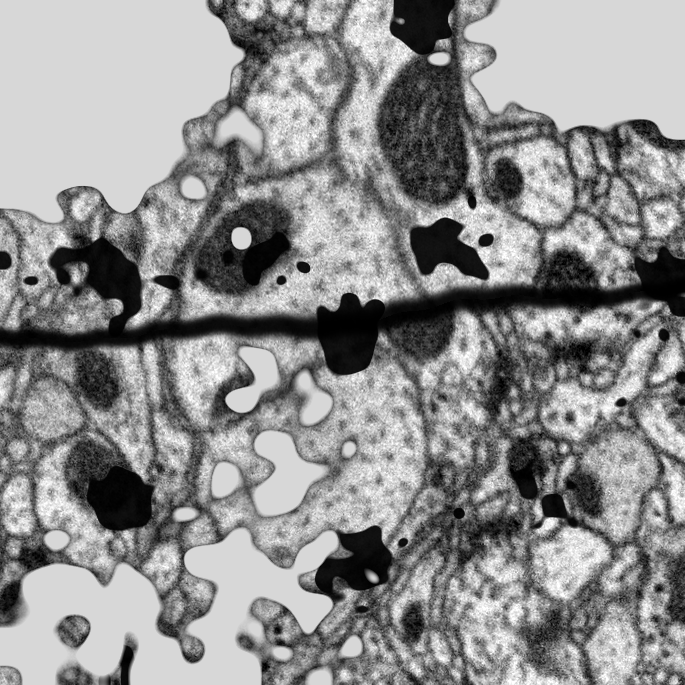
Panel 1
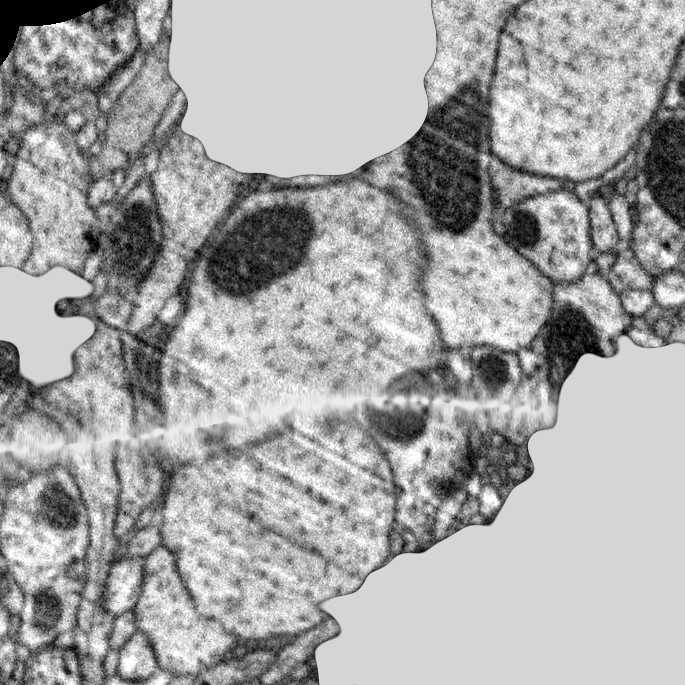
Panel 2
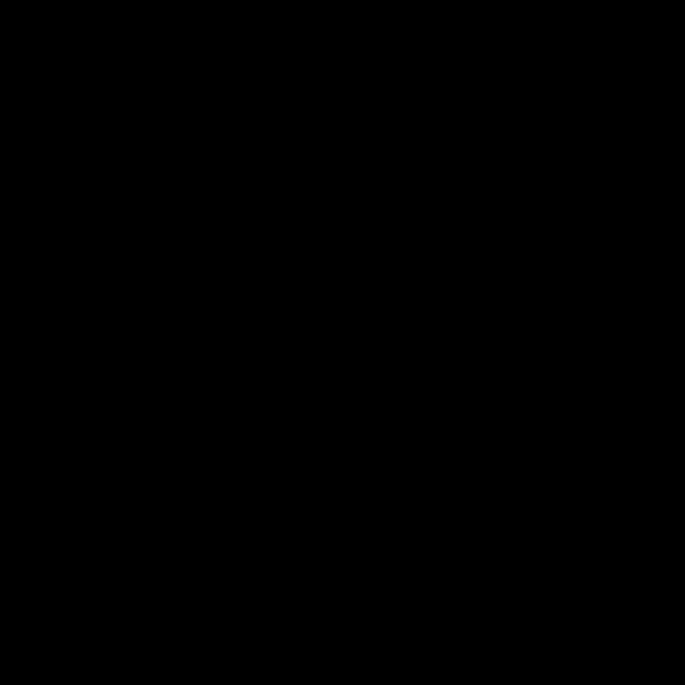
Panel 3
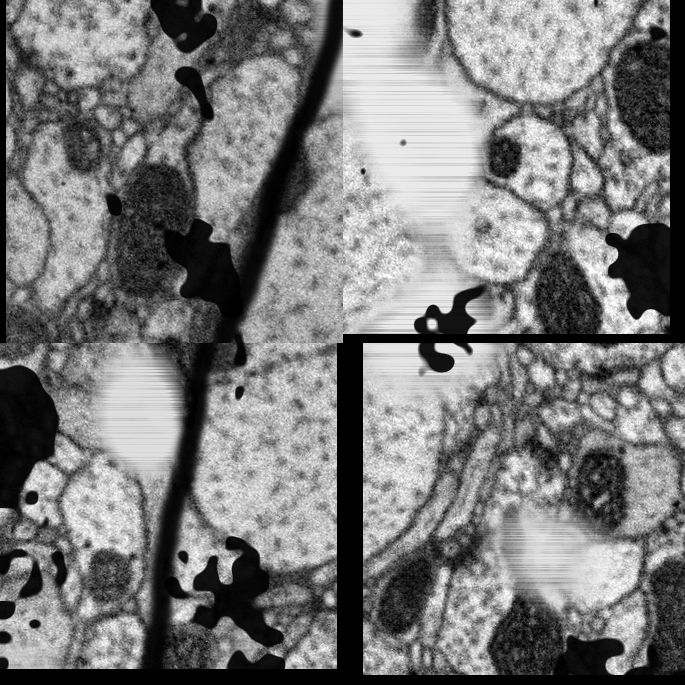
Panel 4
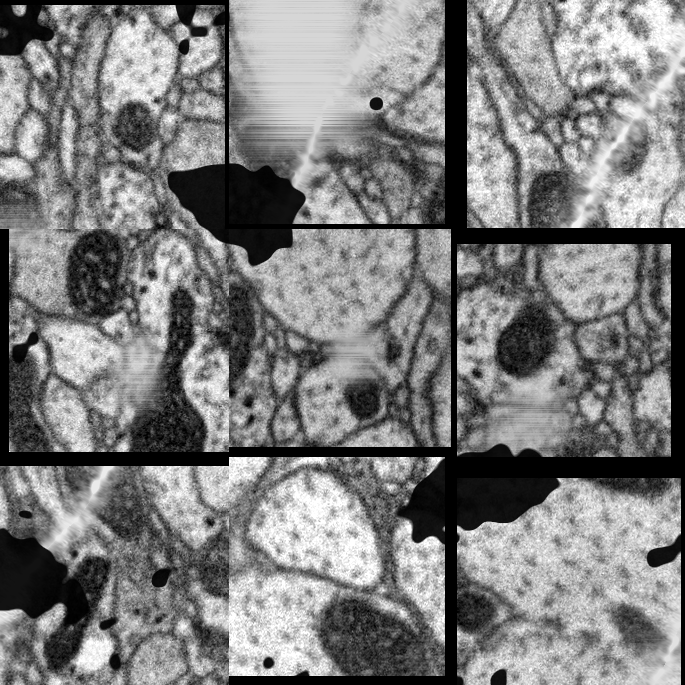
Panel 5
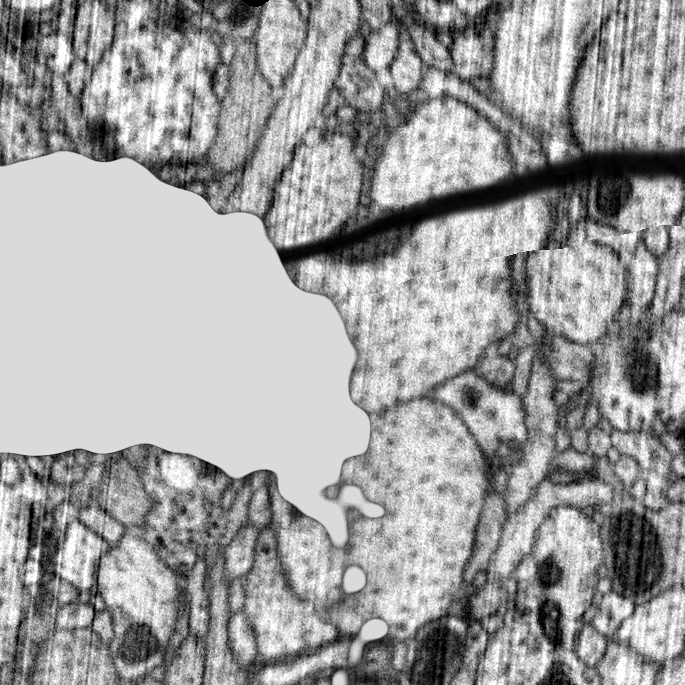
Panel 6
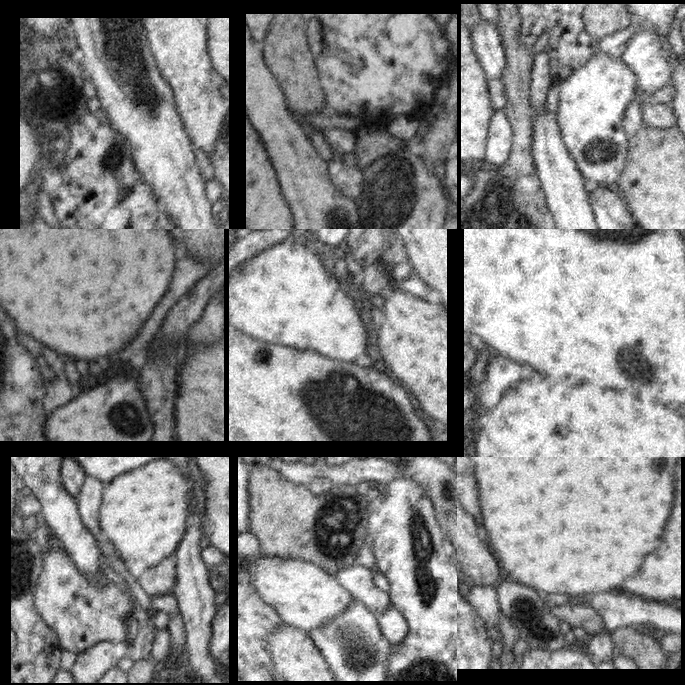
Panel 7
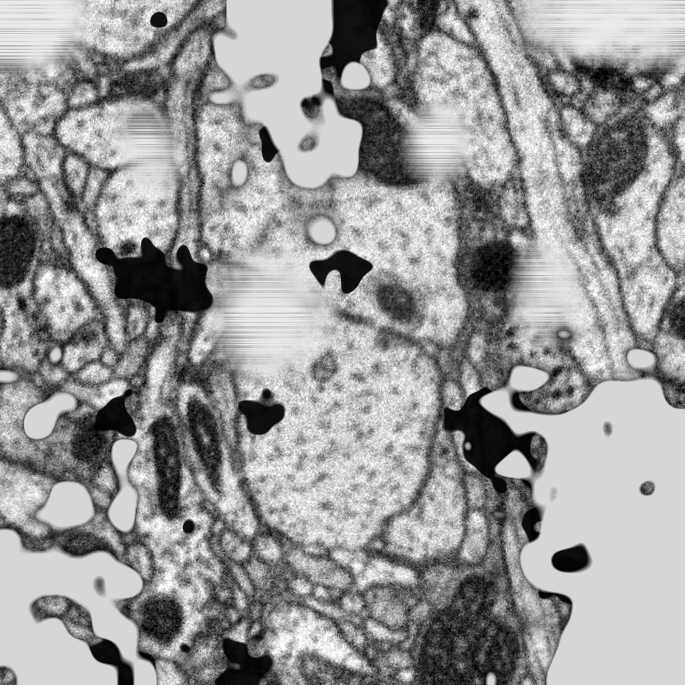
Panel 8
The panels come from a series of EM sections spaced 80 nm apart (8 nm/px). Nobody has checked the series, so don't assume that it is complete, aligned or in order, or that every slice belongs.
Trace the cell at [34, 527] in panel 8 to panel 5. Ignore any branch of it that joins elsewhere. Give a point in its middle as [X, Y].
[79, 352]

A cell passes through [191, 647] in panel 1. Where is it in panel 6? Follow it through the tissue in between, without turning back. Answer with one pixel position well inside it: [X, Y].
[242, 637]

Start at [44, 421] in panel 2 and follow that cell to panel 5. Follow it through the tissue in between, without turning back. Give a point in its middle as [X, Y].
[159, 661]

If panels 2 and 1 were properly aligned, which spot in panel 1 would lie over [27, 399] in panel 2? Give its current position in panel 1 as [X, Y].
[39, 370]

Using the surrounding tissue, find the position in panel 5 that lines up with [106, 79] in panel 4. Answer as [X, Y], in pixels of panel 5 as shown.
[601, 84]

